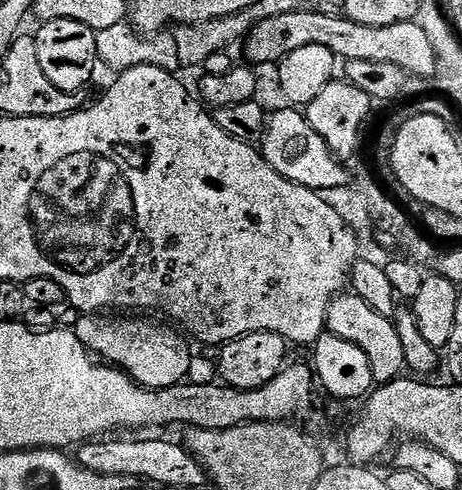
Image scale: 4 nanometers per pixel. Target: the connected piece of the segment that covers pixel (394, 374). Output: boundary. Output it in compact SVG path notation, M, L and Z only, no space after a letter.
M353 290L343 291L334 297L326 315L326 326L329 335L345 338L347 342L360 346L360 350L364 350L364 354L368 354L368 358L372 362L372 378L375 385L381 386L397 380L407 371L404 362L404 346L400 343L400 334L396 334L393 319L379 314Z

